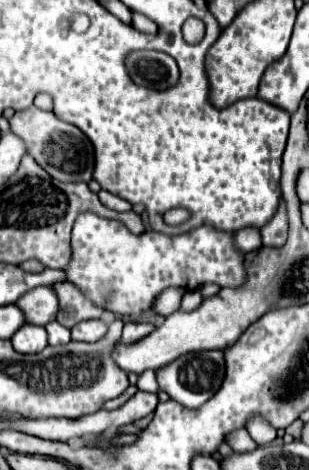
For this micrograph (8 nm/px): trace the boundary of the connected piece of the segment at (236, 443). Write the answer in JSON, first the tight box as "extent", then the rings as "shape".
{"extent":[228,431,258,453],"shape":[[[234,431],[232,435],[228,435],[228,445],[234,449],[234,451],[240,451],[240,453],[248,453],[248,451],[254,451],[258,445],[252,441],[252,437],[248,435],[248,431]]]}

